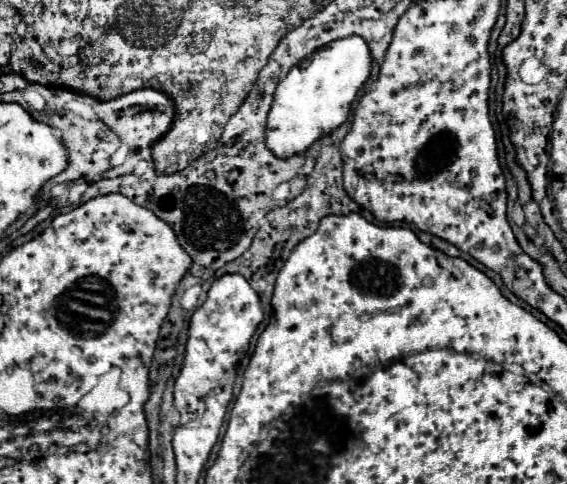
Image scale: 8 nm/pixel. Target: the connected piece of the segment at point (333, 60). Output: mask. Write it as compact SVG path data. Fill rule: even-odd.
M361 36L335 40L333 46L323 46L315 50L311 58L295 64L275 90L265 130L267 148L271 148L275 156L305 154L313 142L325 138L347 120L351 102L369 78L369 72L371 54Z

